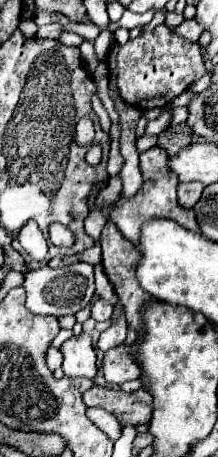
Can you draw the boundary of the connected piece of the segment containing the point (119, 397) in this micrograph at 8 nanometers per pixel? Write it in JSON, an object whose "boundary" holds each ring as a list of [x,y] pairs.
{"boundary":[[[94,385],[92,389],[86,391],[84,395],[86,405],[102,405],[102,409],[108,409],[118,417],[122,425],[138,425],[138,423],[148,423],[150,413],[152,413],[152,397],[144,387],[138,391],[126,393],[122,389],[106,389]]]}

